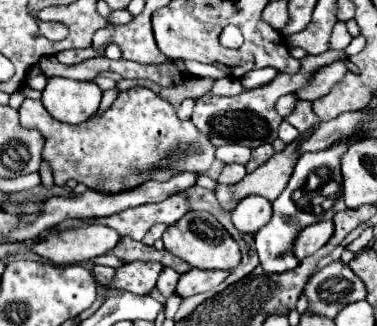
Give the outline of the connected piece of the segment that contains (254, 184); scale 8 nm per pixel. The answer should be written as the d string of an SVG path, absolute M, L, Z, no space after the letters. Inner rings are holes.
M317 126L303 132L291 146L285 146L283 152L273 154L263 166L259 166L257 170L247 174L241 182L237 182L233 186L217 184L215 196L217 196L219 204L227 212L231 212L231 210L235 210L239 200L249 196L249 194L259 194L259 196L265 196L267 200L273 202L283 192L283 188L287 186L287 180L291 178L291 172L293 172L293 168L297 164L297 158L301 156L299 150L297 150L299 142L307 140L315 132L315 128Z

